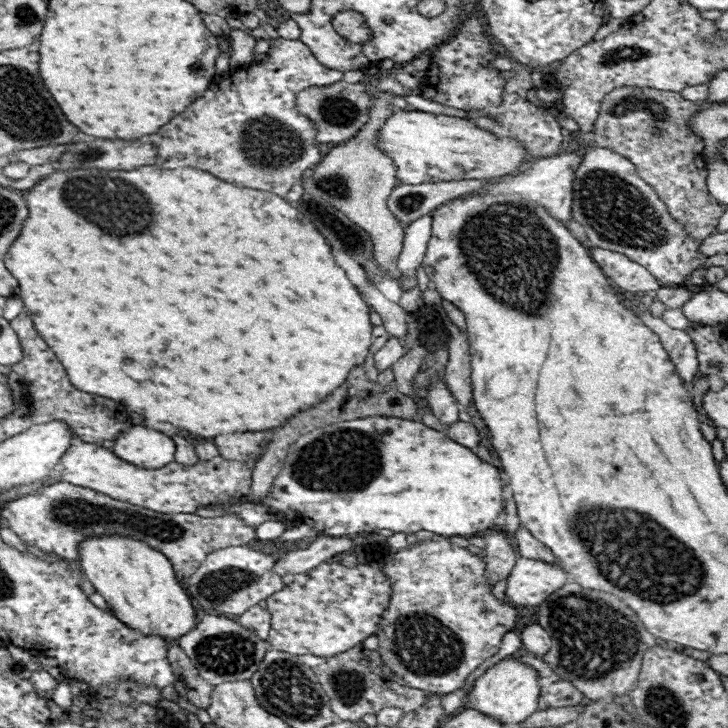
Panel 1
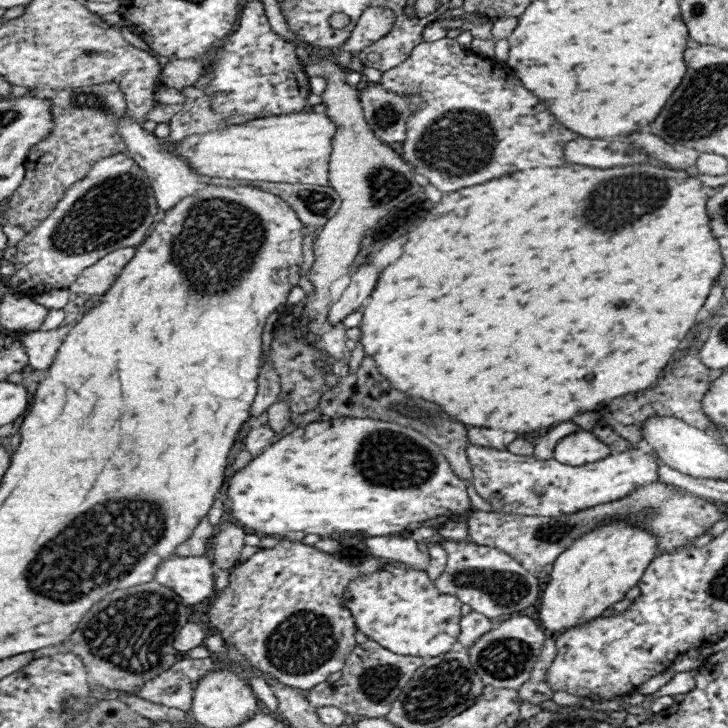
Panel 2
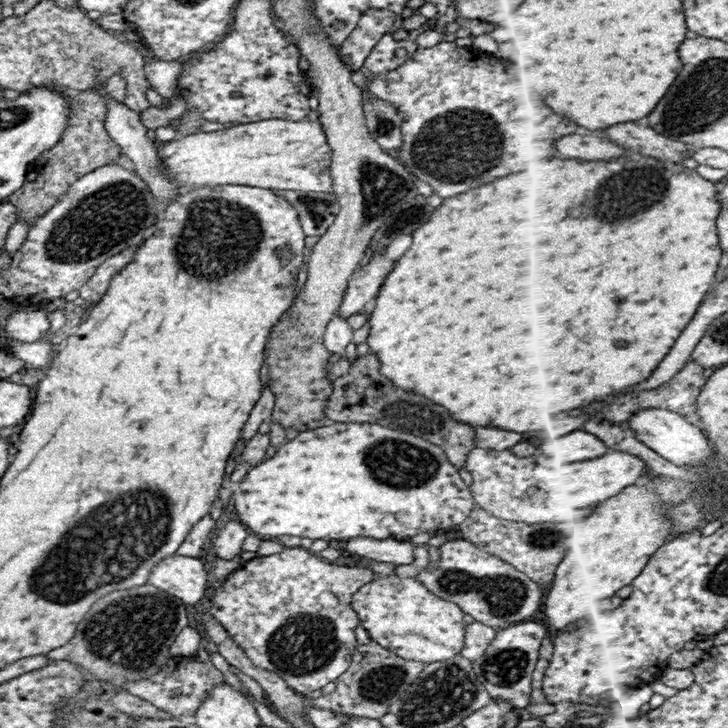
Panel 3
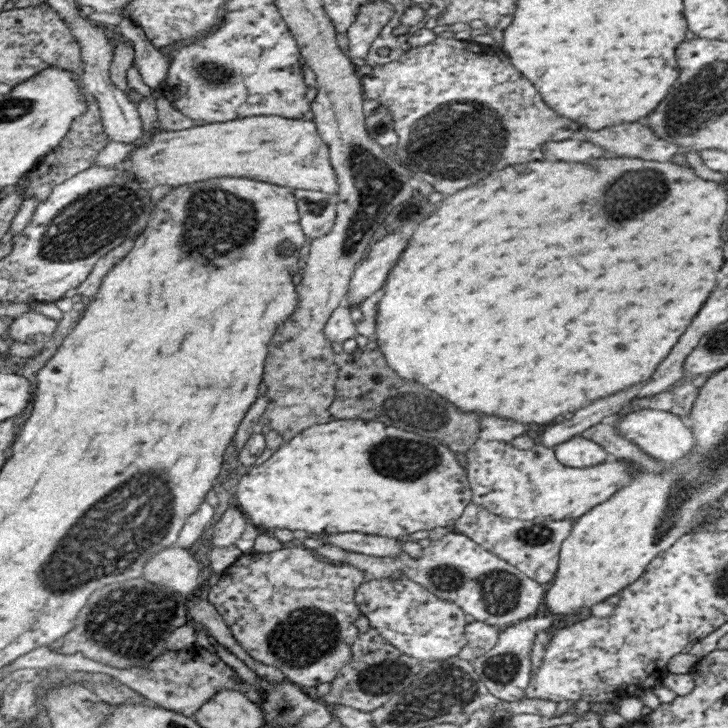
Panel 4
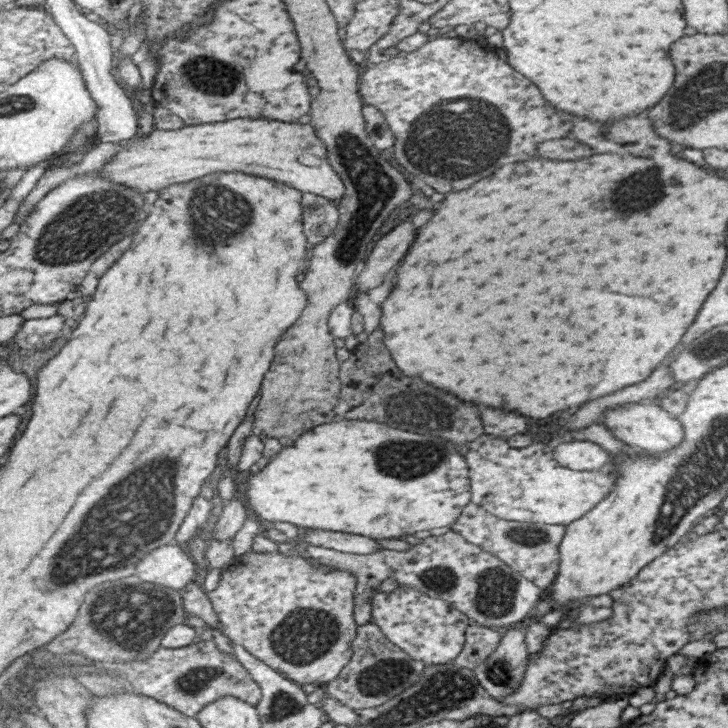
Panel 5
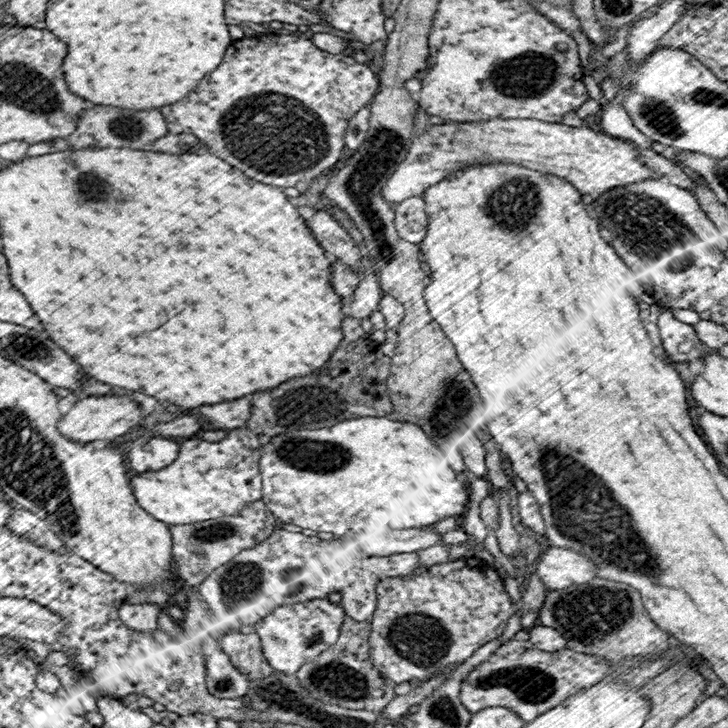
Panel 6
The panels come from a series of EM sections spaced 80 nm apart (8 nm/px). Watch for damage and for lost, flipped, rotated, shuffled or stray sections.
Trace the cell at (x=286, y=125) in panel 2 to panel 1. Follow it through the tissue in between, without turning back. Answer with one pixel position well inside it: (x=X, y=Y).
(x=440, y=148)

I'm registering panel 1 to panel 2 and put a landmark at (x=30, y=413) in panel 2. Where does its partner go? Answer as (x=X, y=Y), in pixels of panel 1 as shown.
(x=697, y=413)

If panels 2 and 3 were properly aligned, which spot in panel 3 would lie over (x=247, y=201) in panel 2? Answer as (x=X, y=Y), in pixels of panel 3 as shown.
(x=248, y=205)

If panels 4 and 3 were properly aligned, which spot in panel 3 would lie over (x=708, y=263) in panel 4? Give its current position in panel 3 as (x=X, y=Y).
(x=707, y=259)

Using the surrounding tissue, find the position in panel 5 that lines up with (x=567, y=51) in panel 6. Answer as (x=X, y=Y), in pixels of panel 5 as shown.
(x=164, y=54)

